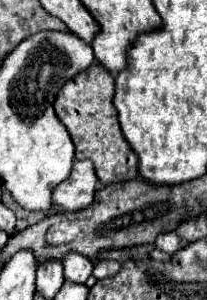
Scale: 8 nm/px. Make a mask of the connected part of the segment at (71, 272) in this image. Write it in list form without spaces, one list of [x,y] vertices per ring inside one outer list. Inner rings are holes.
[[[68,253],[62,259],[64,265],[64,277],[74,283],[86,283],[86,279],[92,275],[92,261],[88,257],[82,257],[80,253]]]

